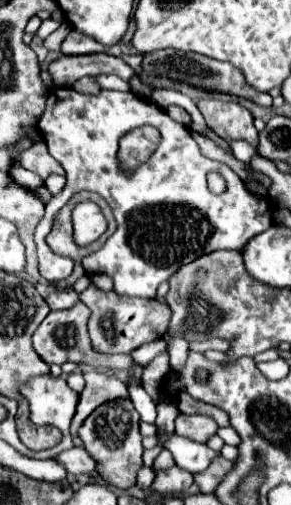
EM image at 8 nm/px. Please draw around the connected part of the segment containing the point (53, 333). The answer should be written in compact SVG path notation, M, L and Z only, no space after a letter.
M81 301L67 311L49 313L33 333L33 349L49 365L53 363L63 365L67 361L73 361L73 363L89 363L95 367L109 367L109 369L123 369L123 371L129 369L133 365L131 355L103 355L93 351L87 335L87 319L89 319L89 309Z

